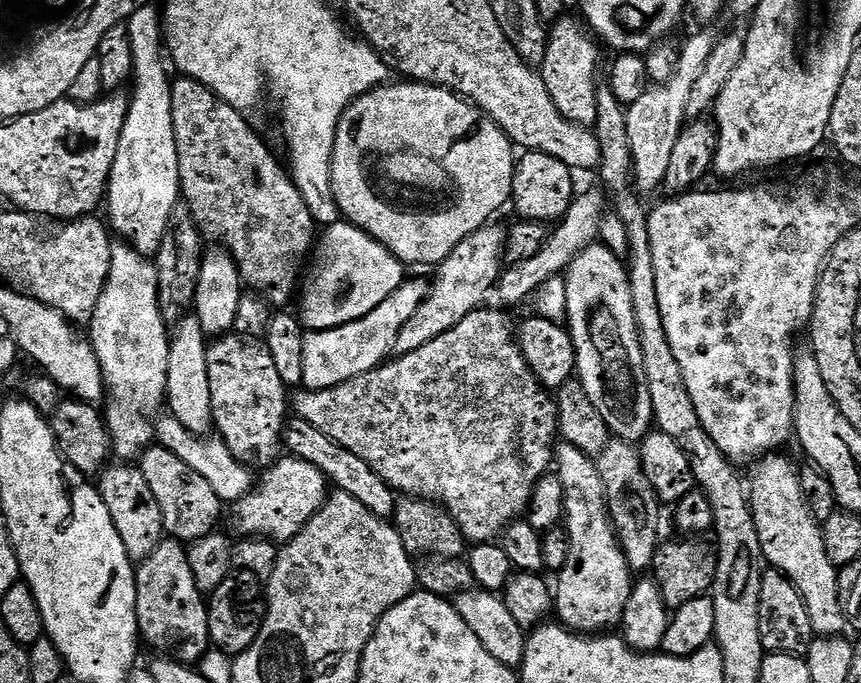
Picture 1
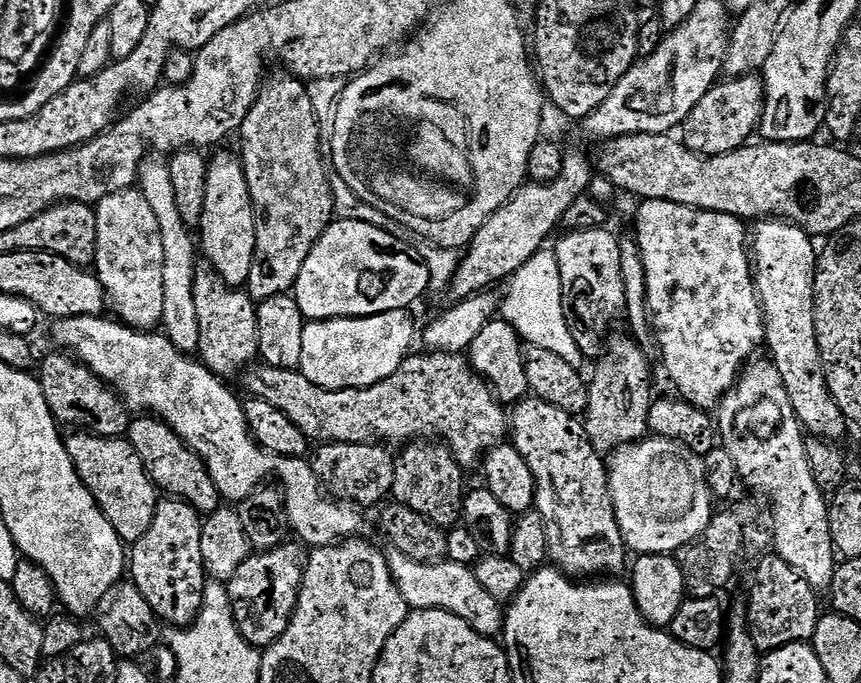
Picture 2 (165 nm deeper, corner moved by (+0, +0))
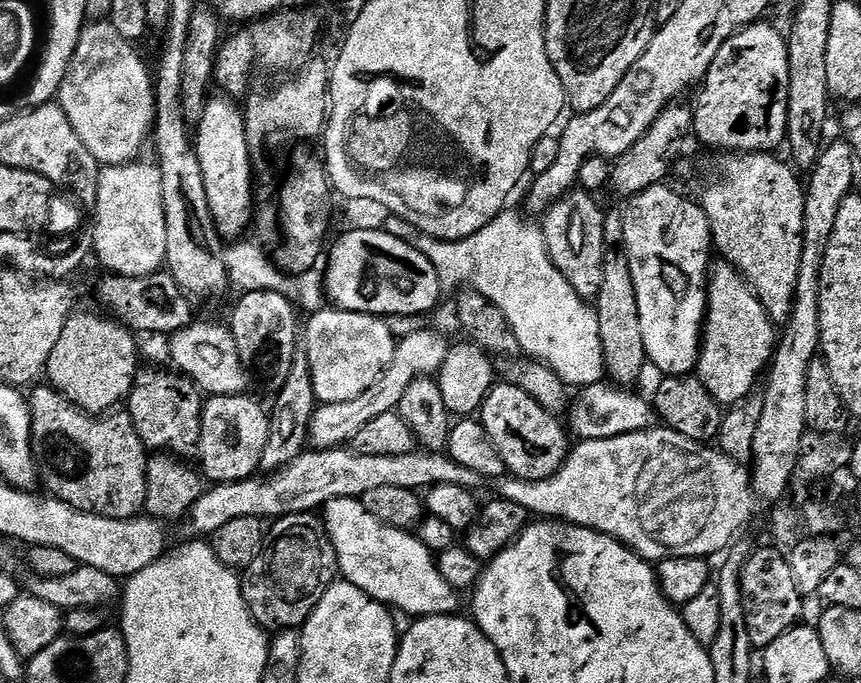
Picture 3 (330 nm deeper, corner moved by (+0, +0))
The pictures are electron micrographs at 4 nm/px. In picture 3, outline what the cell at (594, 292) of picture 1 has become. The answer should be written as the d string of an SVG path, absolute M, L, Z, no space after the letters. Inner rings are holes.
M573 190L557 200L542 216L542 227L546 246L554 266L574 286L574 290L585 298L595 298L600 293L602 278L605 209L591 191Z

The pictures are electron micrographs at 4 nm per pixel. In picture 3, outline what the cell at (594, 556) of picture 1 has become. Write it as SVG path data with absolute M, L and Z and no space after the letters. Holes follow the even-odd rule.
M505 382L493 387L482 407L484 429L498 454L502 454L505 469L524 480L553 476L564 465L570 451L570 436L565 425L556 420L557 417L544 409L526 390Z

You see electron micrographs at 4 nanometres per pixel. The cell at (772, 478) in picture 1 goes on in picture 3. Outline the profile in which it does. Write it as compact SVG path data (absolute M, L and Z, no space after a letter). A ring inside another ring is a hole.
M724 258L710 268L708 314L704 322L698 375L721 406L753 395L756 383L769 371L778 343L778 328L764 309L747 278Z

